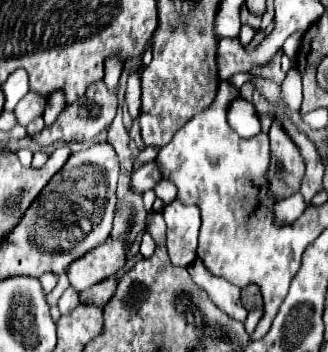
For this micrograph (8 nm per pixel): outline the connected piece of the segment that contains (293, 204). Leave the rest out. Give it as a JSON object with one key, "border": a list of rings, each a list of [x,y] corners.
{"border":[[[295,193],[295,195],[287,197],[287,199],[281,199],[281,201],[277,203],[277,207],[275,207],[277,219],[289,223],[289,221],[297,219],[297,217],[305,211],[305,207],[307,207],[307,203],[303,201],[303,195],[301,195],[301,193]]]}

